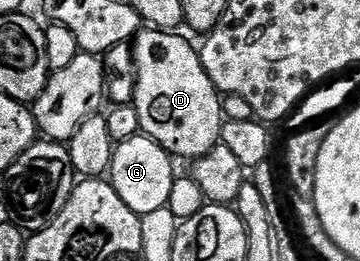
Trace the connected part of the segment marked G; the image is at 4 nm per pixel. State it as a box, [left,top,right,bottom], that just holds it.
[110,132,178,216]

